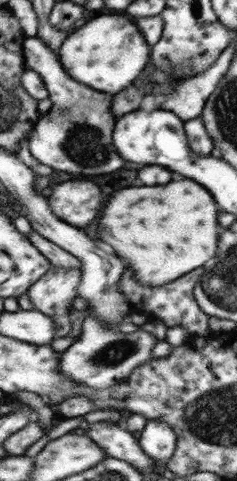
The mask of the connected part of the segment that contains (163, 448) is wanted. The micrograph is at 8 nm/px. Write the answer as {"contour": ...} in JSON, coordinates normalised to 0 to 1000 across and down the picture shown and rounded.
{"contour":[[[629,873],[595,896],[582,915],[603,940],[658,965],[717,960],[747,936],[743,900],[726,884],[688,873]]]}

